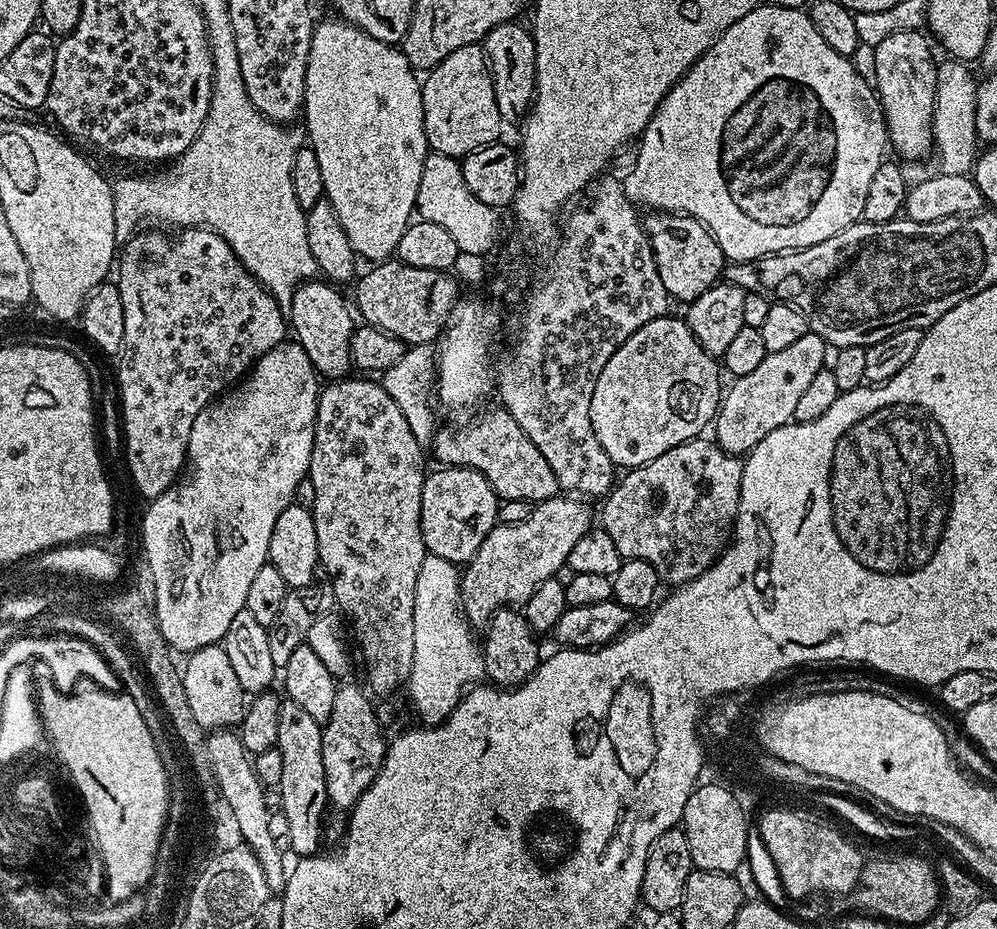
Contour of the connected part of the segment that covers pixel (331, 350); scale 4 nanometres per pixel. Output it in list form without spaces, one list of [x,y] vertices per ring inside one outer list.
[[[320,278],[305,280],[296,287],[290,301],[290,328],[296,331],[295,339],[310,354],[310,362],[316,367],[317,373],[329,381],[338,380],[353,371],[350,342],[354,331],[352,324],[353,309],[335,292],[331,283]]]

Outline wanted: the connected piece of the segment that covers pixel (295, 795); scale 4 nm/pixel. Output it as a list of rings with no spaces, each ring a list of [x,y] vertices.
[[[291,702],[281,703],[278,718],[278,738],[276,747],[282,754],[282,782],[279,811],[286,818],[290,830],[290,849],[297,857],[314,856],[322,848],[322,825],[330,801],[326,790],[326,766],[322,766],[323,727],[302,706]]]

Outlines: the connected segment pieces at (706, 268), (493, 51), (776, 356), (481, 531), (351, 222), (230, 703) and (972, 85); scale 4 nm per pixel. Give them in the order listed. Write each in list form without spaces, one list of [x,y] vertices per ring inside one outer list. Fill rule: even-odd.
[[[652,210],[647,215],[643,217],[642,223],[652,244],[652,253],[656,259],[658,274],[662,278],[662,286],[666,286],[673,301],[697,300],[707,288],[721,279],[726,267],[718,242],[710,234],[708,227],[692,216],[663,210]]]
[[[520,22],[494,26],[494,30],[484,36],[482,47],[484,56],[488,59],[488,68],[492,72],[494,98],[501,121],[523,121],[536,96],[536,43],[531,31],[525,25],[523,28]]]
[[[810,330],[805,336],[798,338],[798,342],[786,346],[786,350],[768,353],[768,356],[762,358],[762,363],[751,374],[735,377],[729,388],[727,385],[716,414],[714,421],[715,443],[719,444],[722,450],[726,450],[734,456],[743,457],[751,452],[754,446],[758,446],[758,442],[762,442],[762,438],[766,438],[766,434],[778,430],[783,424],[793,423],[792,415],[794,409],[798,407],[798,402],[802,399],[802,393],[810,387],[814,374],[825,371],[829,356],[829,345],[825,344],[824,339],[818,333]]]
[[[440,466],[437,469],[437,472],[429,471],[424,478],[422,514],[420,515],[424,546],[431,555],[446,558],[454,565],[464,566],[474,558],[474,554],[478,550],[478,546],[482,546],[486,534],[490,534],[490,530],[495,528],[498,523],[496,518],[498,497],[491,482],[478,470],[451,466]]]
[[[331,18],[315,25],[312,30],[310,42],[310,58],[306,62],[306,78],[304,79],[304,102],[302,105],[302,124],[306,129],[307,143],[318,154],[318,166],[322,166],[322,186],[327,200],[334,206],[334,212],[338,214],[338,220],[342,222],[342,228],[346,230],[346,238],[350,238],[350,246],[355,248],[357,257],[368,259],[368,262],[383,262],[395,253],[398,246],[398,238],[408,229],[417,211],[416,199],[418,198],[418,186],[422,182],[422,166],[429,154],[428,139],[424,129],[424,111],[422,110],[422,84],[414,71],[412,64],[404,57],[399,47],[378,42],[378,38],[370,38],[360,28],[348,24],[345,20]]]
[[[211,644],[200,647],[187,655],[181,676],[186,700],[193,711],[194,720],[205,730],[226,730],[237,727],[244,719],[246,694],[241,690],[241,682],[235,675],[234,666],[226,655],[223,645]]]
[[[946,58],[936,67],[935,112],[932,115],[932,136],[935,154],[938,158],[939,171],[948,174],[967,175],[974,167],[980,150],[975,125],[977,110],[977,77],[963,61]]]

